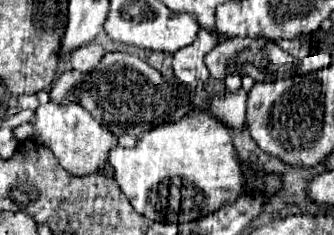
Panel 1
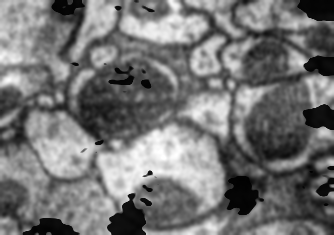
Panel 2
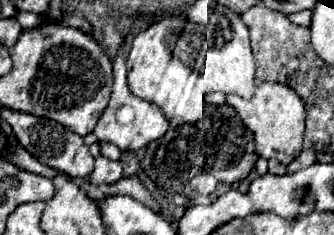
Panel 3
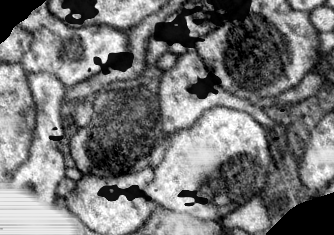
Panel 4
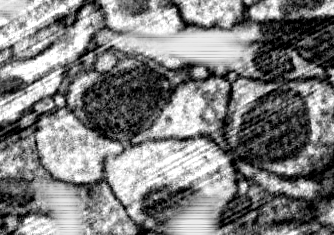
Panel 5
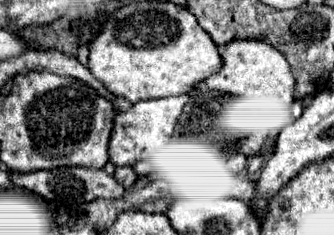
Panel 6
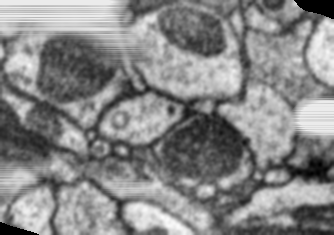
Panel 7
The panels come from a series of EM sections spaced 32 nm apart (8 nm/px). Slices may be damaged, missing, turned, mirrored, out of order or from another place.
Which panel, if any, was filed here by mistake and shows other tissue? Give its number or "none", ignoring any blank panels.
none

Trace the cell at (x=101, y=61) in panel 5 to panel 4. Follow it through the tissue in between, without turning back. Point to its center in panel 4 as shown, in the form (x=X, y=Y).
(x=82, y=116)

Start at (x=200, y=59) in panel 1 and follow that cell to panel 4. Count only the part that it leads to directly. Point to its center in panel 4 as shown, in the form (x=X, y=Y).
(x=158, y=48)

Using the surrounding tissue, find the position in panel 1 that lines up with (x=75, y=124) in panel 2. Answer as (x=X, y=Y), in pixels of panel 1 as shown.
(x=91, y=121)

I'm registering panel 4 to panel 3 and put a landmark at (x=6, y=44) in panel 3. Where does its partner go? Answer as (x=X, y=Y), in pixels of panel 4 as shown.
(x=313, y=13)

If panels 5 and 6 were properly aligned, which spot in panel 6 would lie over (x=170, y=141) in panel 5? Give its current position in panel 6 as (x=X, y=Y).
(x=161, y=94)

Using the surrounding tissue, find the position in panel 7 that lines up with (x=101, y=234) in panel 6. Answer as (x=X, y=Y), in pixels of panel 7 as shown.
(x=52, y=185)

